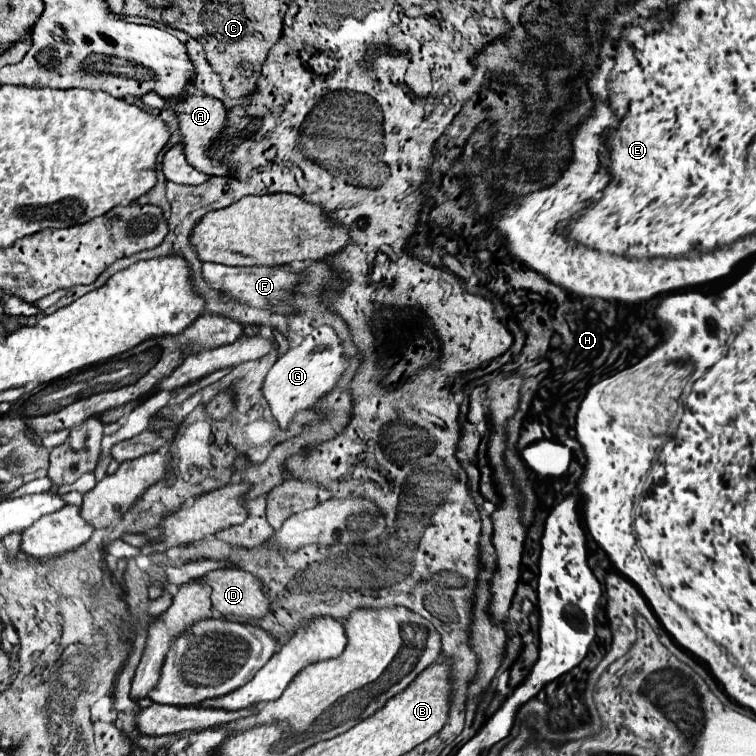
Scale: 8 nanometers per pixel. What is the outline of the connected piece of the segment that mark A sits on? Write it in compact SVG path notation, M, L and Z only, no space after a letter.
M147 92L145 96L141 96L141 102L143 102L145 106L149 106L149 108L159 108L159 110L171 108L171 110L175 112L177 122L179 122L181 142L185 144L187 162L189 162L195 170L199 170L199 172L203 172L203 174L207 174L207 176L211 176L211 174L227 174L227 172L229 172L227 166L221 166L221 164L217 164L217 162L213 162L213 160L207 158L207 148L209 148L209 144L217 138L217 134L223 130L225 118L227 118L227 110L225 110L225 106L221 104L221 100L215 100L213 96L189 94L189 92L187 92L187 96L179 96L179 98L163 98L163 96L155 94L155 92Z

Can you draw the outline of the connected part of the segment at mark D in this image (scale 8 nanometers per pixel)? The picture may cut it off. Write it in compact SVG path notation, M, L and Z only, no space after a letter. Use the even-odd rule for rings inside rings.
M219 568L195 578L195 582L211 586L213 610L221 616L263 618L269 612L269 600L263 594L263 584L251 572L241 568Z

